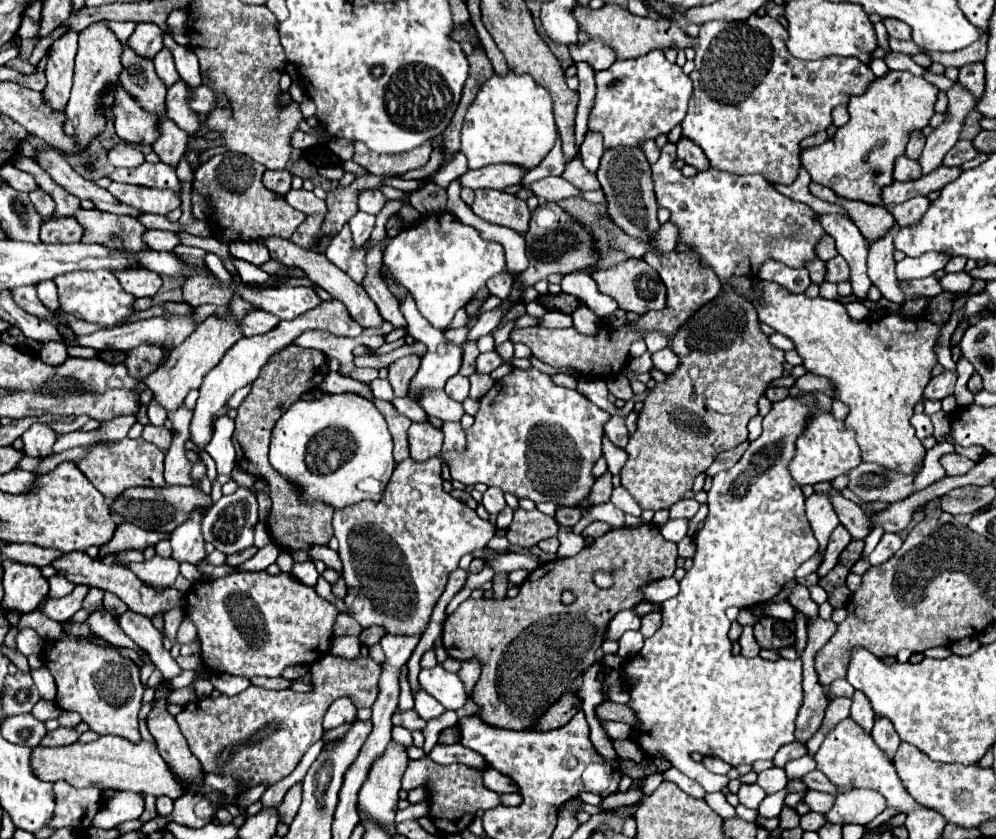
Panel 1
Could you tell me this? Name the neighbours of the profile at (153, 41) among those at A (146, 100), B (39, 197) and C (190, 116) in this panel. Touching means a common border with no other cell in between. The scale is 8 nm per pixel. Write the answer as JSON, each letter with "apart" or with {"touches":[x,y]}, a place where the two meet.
{"A":{"touches":[136,52]},"B":"apart","C":"apart"}

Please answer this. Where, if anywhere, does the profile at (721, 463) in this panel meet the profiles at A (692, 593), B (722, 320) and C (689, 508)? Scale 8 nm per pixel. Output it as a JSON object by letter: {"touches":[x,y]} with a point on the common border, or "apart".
{"A":{"touches":[734,464]},"B":{"touches":[723,451]},"C":"apart"}

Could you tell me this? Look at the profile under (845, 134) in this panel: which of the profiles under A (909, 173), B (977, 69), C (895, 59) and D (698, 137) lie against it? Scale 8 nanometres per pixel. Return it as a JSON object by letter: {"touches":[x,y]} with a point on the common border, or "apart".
{"A":{"touches":[894,166]},"B":"apart","C":{"touches":[906,71]},"D":{"touches":[861,93]}}

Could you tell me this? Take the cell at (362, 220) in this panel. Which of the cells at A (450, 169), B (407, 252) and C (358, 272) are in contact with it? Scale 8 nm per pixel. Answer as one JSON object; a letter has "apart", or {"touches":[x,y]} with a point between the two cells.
{"A":"apart","B":"apart","C":{"touches":[352,238]}}

